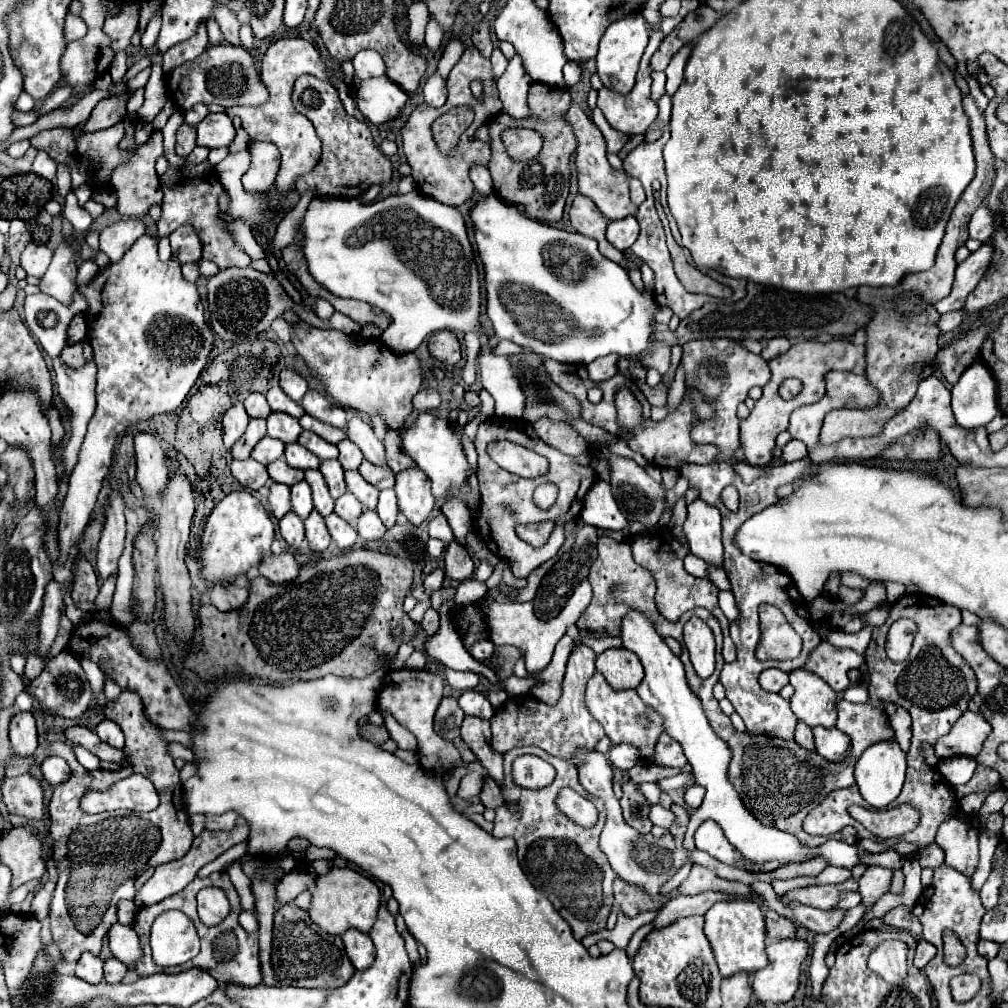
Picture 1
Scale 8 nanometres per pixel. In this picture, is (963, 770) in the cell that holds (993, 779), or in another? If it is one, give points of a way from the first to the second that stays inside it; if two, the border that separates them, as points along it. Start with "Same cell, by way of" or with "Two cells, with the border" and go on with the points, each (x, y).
Two cells, with the border (952, 788), (967, 784), (971, 780), (971, 777), (973, 777), (973, 775), (975, 774), (978, 764)

